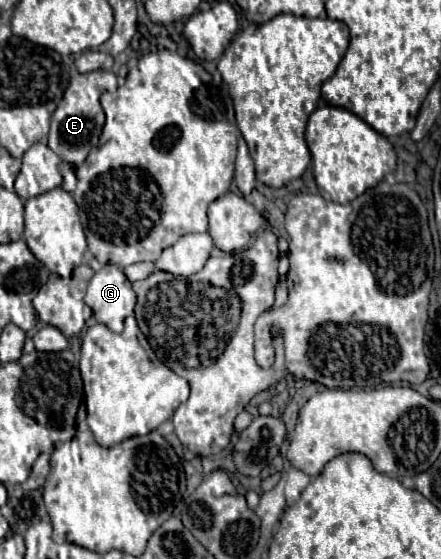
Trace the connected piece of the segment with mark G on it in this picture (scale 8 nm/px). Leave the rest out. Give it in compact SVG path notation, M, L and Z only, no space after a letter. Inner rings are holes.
M105 265L89 281L85 303L93 309L99 323L121 333L123 321L133 313L135 291L119 265Z

